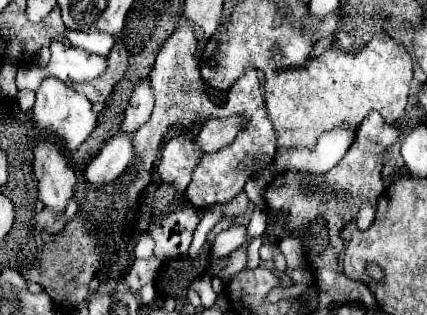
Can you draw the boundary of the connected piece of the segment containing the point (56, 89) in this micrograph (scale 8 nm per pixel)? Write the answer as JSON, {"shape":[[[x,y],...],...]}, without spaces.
{"shape":[[[45,77],[41,81],[41,85],[37,89],[37,99],[33,105],[33,119],[41,131],[61,137],[69,151],[77,149],[91,135],[91,131],[97,125],[97,113],[93,111],[91,101],[83,93],[77,93],[67,83],[59,81],[55,77]]]}

